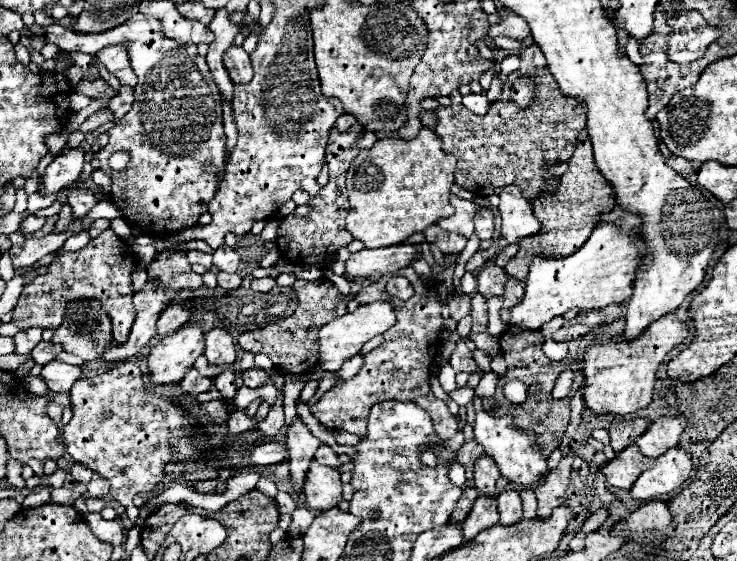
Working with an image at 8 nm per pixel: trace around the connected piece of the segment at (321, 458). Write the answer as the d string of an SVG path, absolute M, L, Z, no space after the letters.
M322 444L318 450L315 452L315 460L318 460L320 464L326 464L326 466L334 466L338 468L340 466L340 460L338 460L338 455L334 450L328 448L326 444Z

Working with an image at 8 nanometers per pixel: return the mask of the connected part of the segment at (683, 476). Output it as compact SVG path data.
M672 448L662 456L658 456L656 464L634 482L630 494L632 498L644 502L660 498L662 494L670 494L688 480L690 470L692 470L690 456L680 448Z

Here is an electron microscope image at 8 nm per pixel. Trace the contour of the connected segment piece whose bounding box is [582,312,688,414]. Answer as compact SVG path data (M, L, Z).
M676 314L662 316L660 320L652 322L638 338L626 340L624 336L606 338L606 342L594 340L582 360L584 372L584 404L594 414L630 414L640 408L646 408L652 400L652 388L656 380L656 370L664 356L682 344L688 336L688 322L676 318Z

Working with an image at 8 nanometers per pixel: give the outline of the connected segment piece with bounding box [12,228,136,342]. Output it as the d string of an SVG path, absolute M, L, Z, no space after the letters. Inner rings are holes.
M110 228L94 238L88 246L78 252L66 252L50 264L44 276L36 276L34 282L24 286L16 308L12 310L12 324L20 330L28 328L58 328L62 320L62 312L70 300L98 298L104 302L104 310L110 314L114 330L114 342L128 338L128 328L132 328L132 320L136 316L132 304L132 270L136 266L136 258L132 246L126 240L120 240Z

